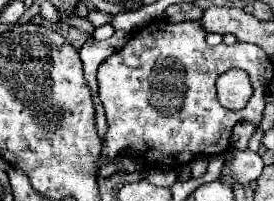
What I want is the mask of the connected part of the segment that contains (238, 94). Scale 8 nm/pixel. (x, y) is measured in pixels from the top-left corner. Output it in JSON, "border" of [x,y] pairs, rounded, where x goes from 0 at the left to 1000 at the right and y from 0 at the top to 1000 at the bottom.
{"border":[[[836,343],[792,393],[792,493],[821,542],[865,552],[901,522],[916,483],[909,373],[880,343]]]}

